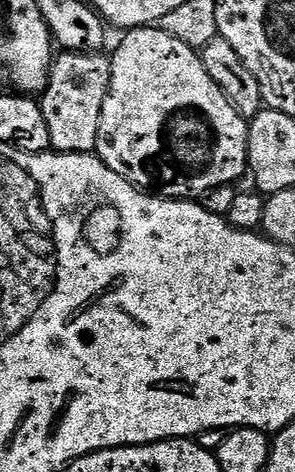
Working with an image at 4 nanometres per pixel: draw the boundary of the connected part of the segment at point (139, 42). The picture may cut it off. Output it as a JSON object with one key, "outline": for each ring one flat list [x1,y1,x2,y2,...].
{"outline":[[149,26,146,28,134,28,123,33,120,45,116,48,116,53,111,53,112,77,110,86,106,94,106,102,102,106,102,122,98,126,98,142,96,143,95,155,99,156,101,162,110,166,114,174,126,178,129,182,136,185,137,188,143,188,157,196,163,196,169,200,183,200,185,198,202,198,210,190,218,186,227,184,235,185,236,180,245,179,248,172,248,126,249,121,230,106,226,94,218,90,214,78,206,74,206,66,200,61,200,52,197,49,186,46,186,42,178,42,178,38,170,38,158,26]]}

